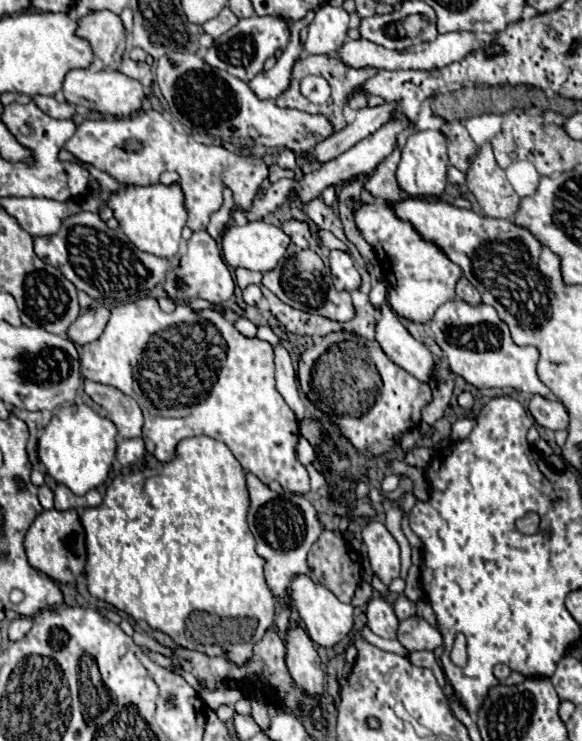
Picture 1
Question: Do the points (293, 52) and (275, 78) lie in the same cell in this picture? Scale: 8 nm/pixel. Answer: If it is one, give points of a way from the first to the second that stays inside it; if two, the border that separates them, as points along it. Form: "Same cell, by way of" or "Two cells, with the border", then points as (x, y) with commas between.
Same cell, by way of (283, 64)

